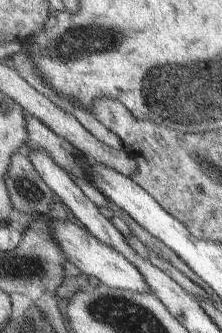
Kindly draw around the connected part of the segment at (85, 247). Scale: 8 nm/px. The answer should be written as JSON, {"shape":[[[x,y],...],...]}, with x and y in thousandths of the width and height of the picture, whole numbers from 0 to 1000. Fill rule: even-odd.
{"shape":[[[248,655],[248,667],[230,667],[230,673],[239,673],[239,697],[248,697],[248,709],[275,733],[275,748],[324,778],[320,787],[369,814],[378,829],[437,832],[459,853],[509,865],[689,883],[689,865],[671,859],[671,847],[635,823],[635,811],[563,763],[545,763],[527,745],[491,739],[464,721],[446,721],[387,682],[374,685],[347,667],[320,667],[311,658],[257,661]]]}

